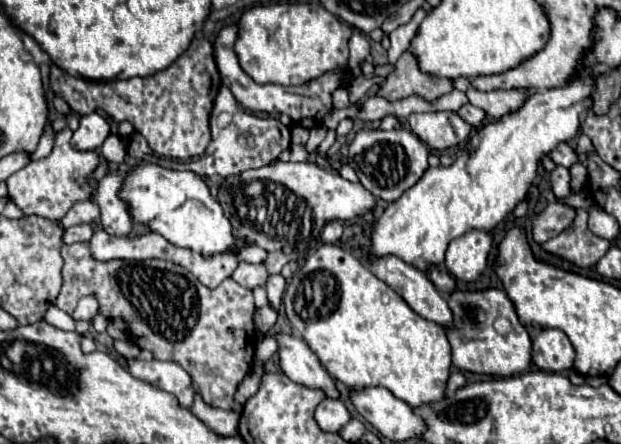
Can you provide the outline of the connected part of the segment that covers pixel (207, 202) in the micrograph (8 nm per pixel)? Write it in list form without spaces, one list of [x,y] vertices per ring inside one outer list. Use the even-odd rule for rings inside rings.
[[[137,164],[127,172],[119,198],[129,206],[133,220],[159,232],[175,246],[191,248],[203,256],[225,252],[235,244],[245,246],[245,242],[231,234],[231,224],[223,216],[219,202],[211,196],[207,184],[193,172],[177,172],[157,164]]]

